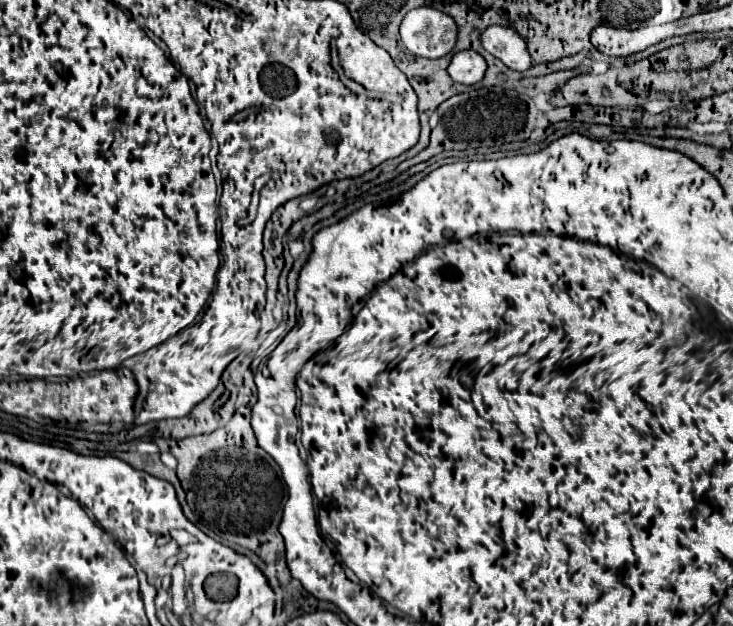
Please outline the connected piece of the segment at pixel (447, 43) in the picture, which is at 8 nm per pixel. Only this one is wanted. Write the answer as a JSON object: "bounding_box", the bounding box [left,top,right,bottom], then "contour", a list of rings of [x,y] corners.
{"bounding_box":[401,6,455,58],"contour":[[[429,6],[413,8],[401,22],[401,40],[411,54],[441,58],[455,46],[455,20]]]}

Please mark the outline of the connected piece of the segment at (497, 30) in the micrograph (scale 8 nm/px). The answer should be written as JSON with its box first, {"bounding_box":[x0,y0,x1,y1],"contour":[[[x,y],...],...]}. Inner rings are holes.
{"bounding_box":[481,26,531,72],"contour":[[[489,26],[481,34],[481,44],[511,70],[523,72],[531,66],[531,56],[523,36],[509,26]]]}

